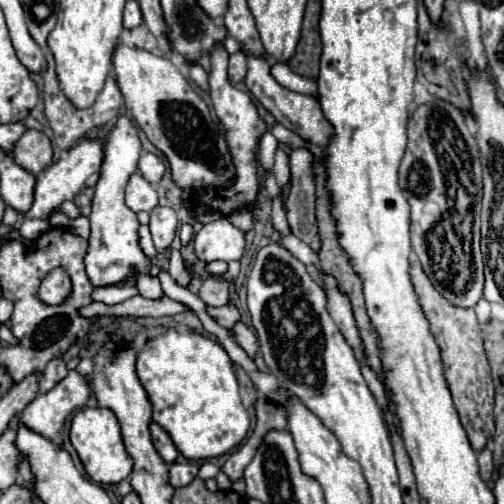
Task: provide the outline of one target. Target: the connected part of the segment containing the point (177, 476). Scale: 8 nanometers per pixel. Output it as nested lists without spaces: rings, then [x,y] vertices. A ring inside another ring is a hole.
[[[176,462],[170,466],[170,484],[174,488],[190,484],[190,480],[194,480],[196,476],[198,476],[198,466],[194,462],[184,462],[184,464]]]

